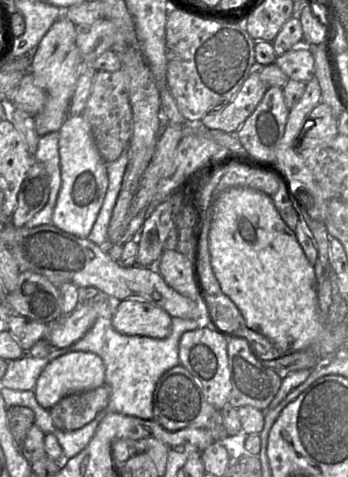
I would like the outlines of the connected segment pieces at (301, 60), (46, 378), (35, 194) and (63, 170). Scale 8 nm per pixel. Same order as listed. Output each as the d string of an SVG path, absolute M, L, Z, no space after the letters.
M300 44L298 47L277 56L275 64L289 79L307 83L315 77L315 59L310 46L318 45Z
M70 352L57 357L41 372L33 390L38 404L50 409L64 397L92 391L105 384L105 365L103 360L96 354L90 352Z
M34 161L17 194L17 205L10 217L13 226L24 227L45 206L49 191L50 176L46 166Z
M68 115L59 134L61 187L52 213L52 225L86 239L97 219L108 188L106 163L95 144L91 127L83 115Z

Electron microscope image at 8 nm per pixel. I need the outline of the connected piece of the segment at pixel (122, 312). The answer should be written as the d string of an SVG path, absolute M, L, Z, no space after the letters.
M144 301L114 302L112 326L128 336L164 339L171 332L172 317L163 309Z

